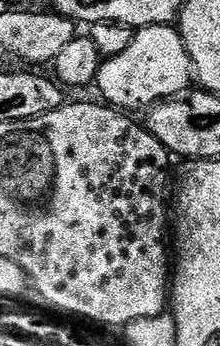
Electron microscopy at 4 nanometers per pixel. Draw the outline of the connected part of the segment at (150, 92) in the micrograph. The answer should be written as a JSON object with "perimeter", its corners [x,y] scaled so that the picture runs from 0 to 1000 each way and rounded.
{"perimeter":[[[705,72],[618,87],[591,136],[573,136],[555,159],[486,168],[459,185],[427,246],[455,254],[459,275],[477,280],[459,283],[495,306],[550,321],[605,321],[850,272],[855,243],[877,243],[877,234],[873,173],[818,107],[814,81]]]}

